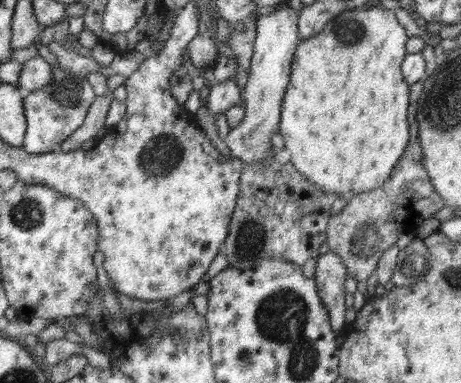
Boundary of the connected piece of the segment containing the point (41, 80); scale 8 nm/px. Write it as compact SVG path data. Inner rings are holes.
M36 56L22 64L16 87L24 99L32 94L32 91L44 89L52 80L53 66L44 58Z

